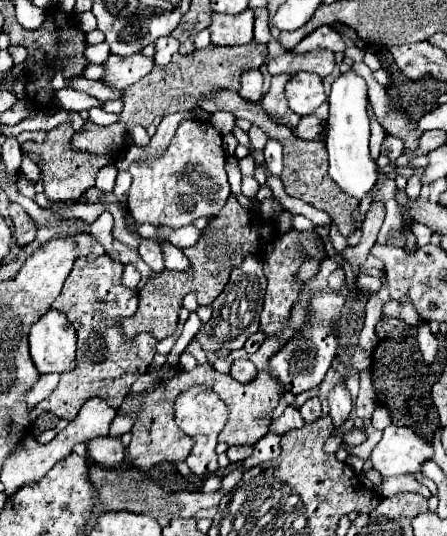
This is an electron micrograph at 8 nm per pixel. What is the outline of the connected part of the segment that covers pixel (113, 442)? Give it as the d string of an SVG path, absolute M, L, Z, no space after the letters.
M98 437L98 439L90 439L86 443L88 447L88 455L92 457L94 463L102 465L102 467L114 467L118 463L124 461L124 443L120 437Z

